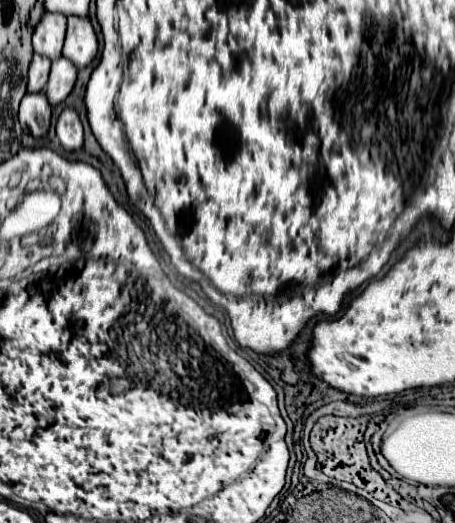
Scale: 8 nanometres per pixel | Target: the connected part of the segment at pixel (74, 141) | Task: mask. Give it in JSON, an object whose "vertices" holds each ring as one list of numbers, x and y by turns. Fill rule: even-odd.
{"vertices":[[65,108,55,126,57,138,67,152,75,152,83,146,83,126,73,108]]}

